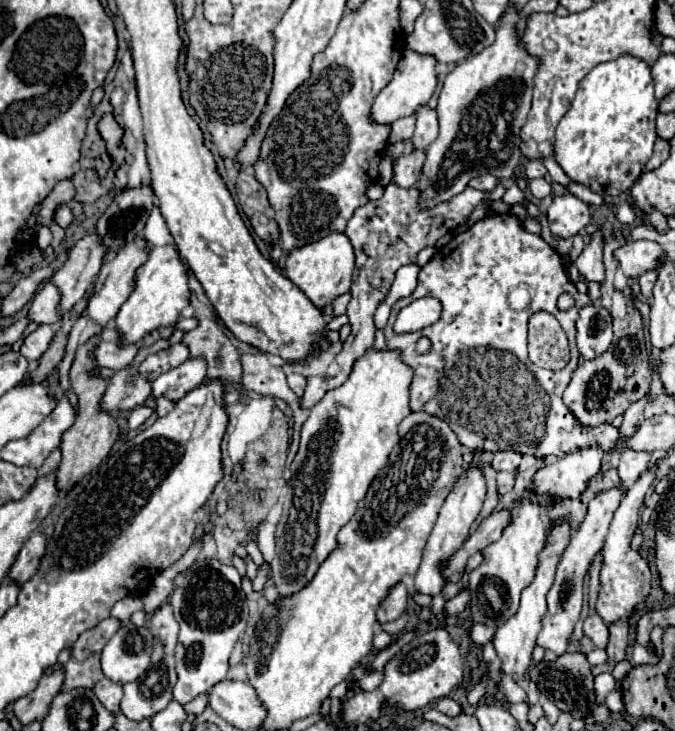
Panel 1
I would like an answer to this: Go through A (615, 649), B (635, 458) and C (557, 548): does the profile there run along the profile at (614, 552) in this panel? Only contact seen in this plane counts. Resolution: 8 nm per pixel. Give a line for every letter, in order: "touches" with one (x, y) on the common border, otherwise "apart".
A: touches (621, 618)
B: touches (638, 477)
C: apart

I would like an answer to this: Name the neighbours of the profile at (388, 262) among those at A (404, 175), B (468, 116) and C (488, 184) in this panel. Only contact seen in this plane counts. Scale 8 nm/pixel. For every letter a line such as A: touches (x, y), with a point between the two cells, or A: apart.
A: touches (404, 187)
B: touches (438, 203)
C: touches (478, 189)

